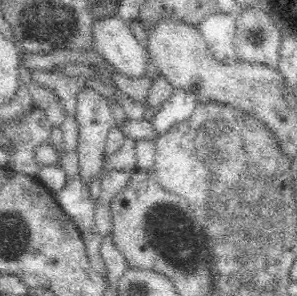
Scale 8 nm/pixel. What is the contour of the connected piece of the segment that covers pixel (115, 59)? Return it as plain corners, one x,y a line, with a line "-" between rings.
120,16
95,21
95,51
106,59
111,70
137,79
147,74
150,59
146,47
126,27

